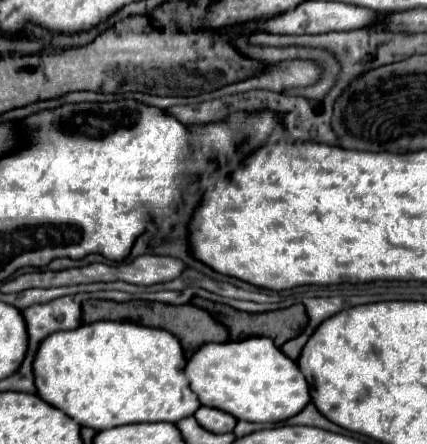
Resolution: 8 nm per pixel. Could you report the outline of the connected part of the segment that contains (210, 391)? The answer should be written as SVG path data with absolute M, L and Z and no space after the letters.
M246 338L240 342L224 342L224 344L204 344L196 350L196 354L186 362L186 376L190 382L190 390L196 394L202 406L210 406L222 412L232 414L236 420L248 422L280 422L294 414L298 414L308 402L308 384L304 376L300 376L300 368L292 360L288 360L270 338Z

